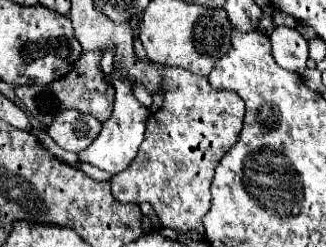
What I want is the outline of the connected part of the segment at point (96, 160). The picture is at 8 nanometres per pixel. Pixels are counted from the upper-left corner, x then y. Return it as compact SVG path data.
M112 72L112 80L114 80L114 86L116 86L116 100L114 100L114 112L110 116L110 120L104 122L104 128L102 132L98 134L98 138L90 144L90 148L82 150L77 153L80 160L104 170L104 172L110 172L110 174L118 174L122 170L126 170L130 166L130 162L136 158L138 154L138 148L144 140L144 122L148 118L148 108L144 108L134 96L132 96L132 82L116 72Z

